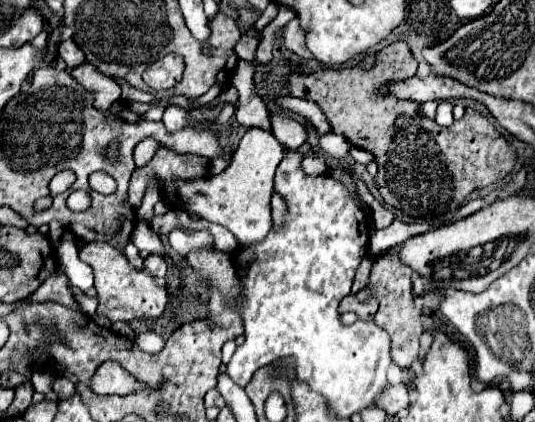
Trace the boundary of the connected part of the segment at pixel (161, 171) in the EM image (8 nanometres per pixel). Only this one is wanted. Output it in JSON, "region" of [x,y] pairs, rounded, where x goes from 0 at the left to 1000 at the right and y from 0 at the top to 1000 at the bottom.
{"region":[[[308,346],[297,351],[297,360],[290,365],[290,374],[267,393],[267,398],[252,398],[249,417],[245,417],[245,441],[241,441],[241,483],[249,493],[256,493],[256,483],[264,479],[267,460],[275,455],[275,445],[282,436],[297,436],[301,455],[305,455],[305,474],[327,493],[327,498],[338,498],[342,488],[342,474],[331,455],[331,431],[357,431],[357,427],[376,427],[376,422],[387,422],[391,417],[391,379],[379,374],[379,370],[364,370],[364,365],[327,365],[320,355],[312,355]]]}

